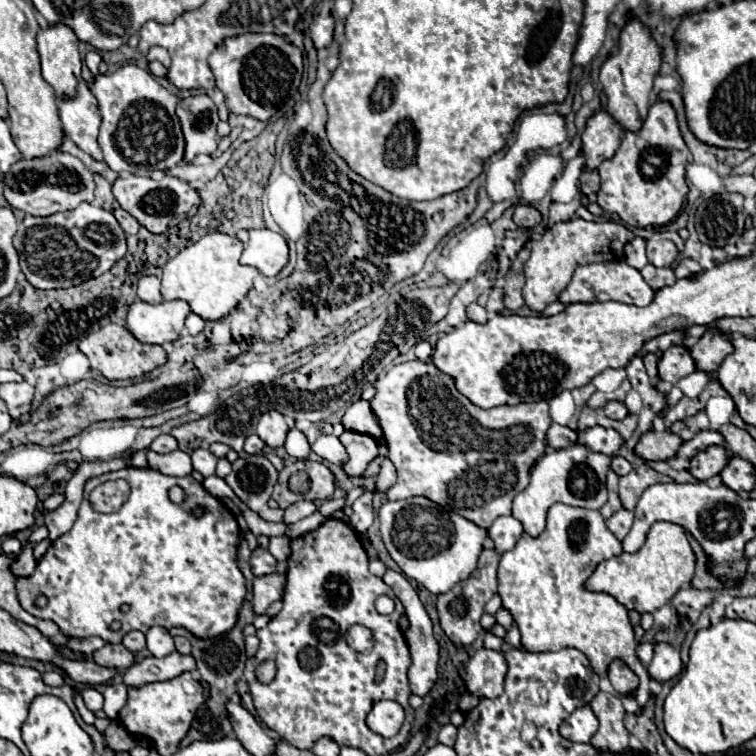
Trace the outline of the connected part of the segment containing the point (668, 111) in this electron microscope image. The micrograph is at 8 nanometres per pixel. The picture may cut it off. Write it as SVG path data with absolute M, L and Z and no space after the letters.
M656 101L648 109L648 117L640 131L626 131L612 159L600 163L598 205L616 213L632 227L664 227L676 219L686 195L686 163L688 147L680 135L676 111L668 101Z

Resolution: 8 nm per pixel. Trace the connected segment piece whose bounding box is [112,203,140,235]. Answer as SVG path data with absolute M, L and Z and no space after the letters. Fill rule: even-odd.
M114 203L112 215L118 219L118 223L120 223L120 227L124 229L124 233L126 233L126 235L134 235L134 233L138 233L140 223L138 223L132 215L128 215L128 213L118 205L118 203Z

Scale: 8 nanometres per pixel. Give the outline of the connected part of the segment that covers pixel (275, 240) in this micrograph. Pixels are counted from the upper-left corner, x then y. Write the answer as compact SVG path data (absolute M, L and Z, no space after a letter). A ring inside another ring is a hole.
M254 229L250 231L250 241L240 257L240 263L256 267L266 277L274 277L288 263L288 243L280 233Z

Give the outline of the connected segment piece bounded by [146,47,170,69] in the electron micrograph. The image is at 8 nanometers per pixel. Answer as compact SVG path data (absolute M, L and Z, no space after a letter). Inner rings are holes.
M152 47L150 51L148 51L148 55L146 55L146 59L148 61L152 61L152 59L158 59L166 69L170 67L170 55L168 55L168 51L164 49L164 47Z

